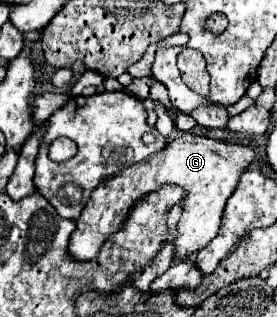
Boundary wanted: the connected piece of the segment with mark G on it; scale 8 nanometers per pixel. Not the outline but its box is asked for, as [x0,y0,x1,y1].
[69,131,257,261]

